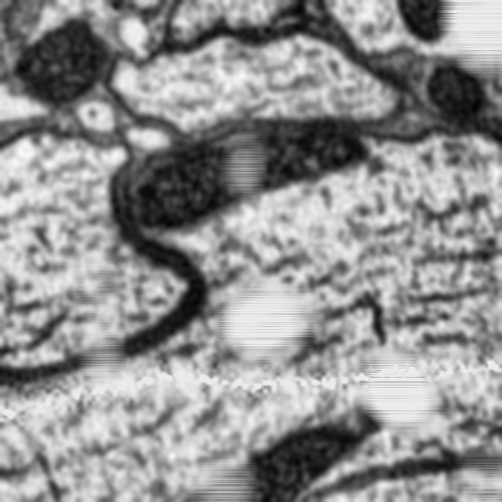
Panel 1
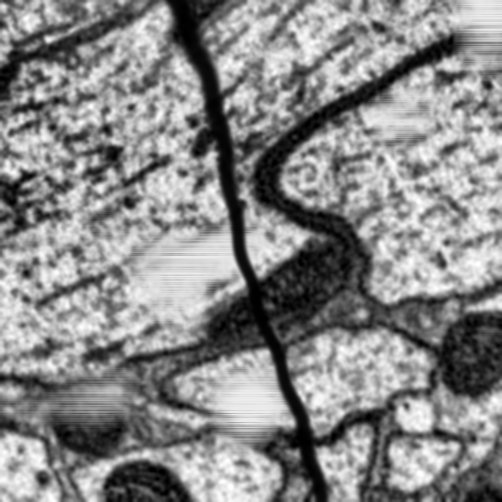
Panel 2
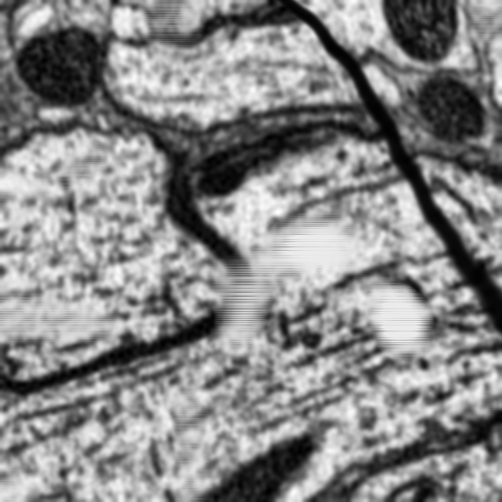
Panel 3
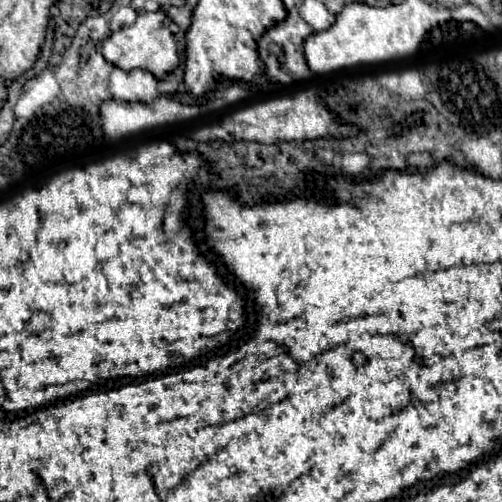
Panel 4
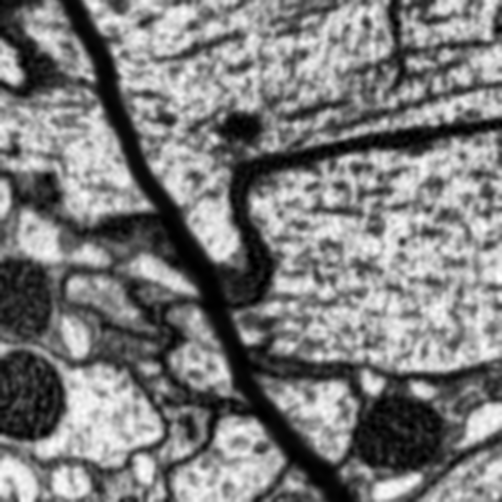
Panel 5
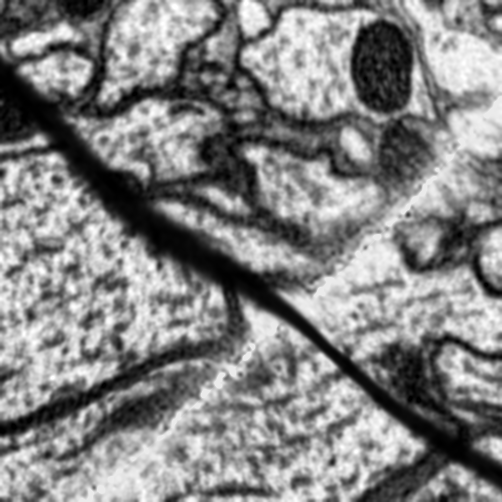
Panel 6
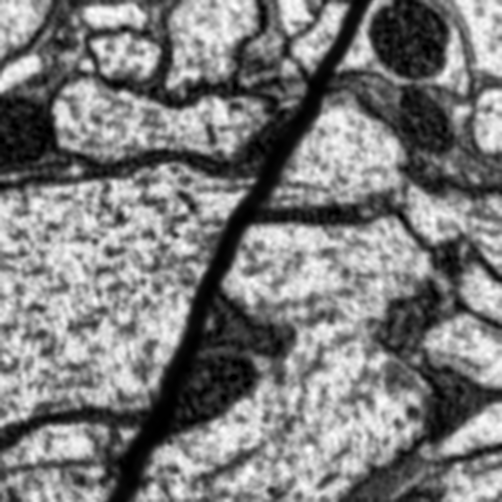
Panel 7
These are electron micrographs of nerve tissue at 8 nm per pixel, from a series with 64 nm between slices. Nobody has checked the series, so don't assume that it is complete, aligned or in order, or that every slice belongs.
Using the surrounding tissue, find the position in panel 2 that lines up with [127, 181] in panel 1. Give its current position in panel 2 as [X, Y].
[368, 270]

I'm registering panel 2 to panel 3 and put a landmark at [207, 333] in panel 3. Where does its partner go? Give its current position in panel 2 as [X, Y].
[286, 126]

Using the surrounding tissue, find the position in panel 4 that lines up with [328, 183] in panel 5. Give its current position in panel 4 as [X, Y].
[171, 345]

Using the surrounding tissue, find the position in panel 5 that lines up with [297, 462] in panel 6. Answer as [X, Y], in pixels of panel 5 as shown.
[221, 33]

